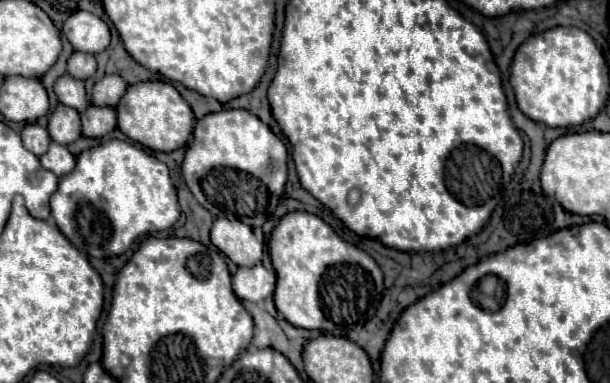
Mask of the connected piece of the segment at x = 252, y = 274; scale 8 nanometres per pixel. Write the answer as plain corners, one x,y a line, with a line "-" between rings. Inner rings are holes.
261,263
253,267
239,267
233,275
233,291
245,301
263,301
275,291
275,273

